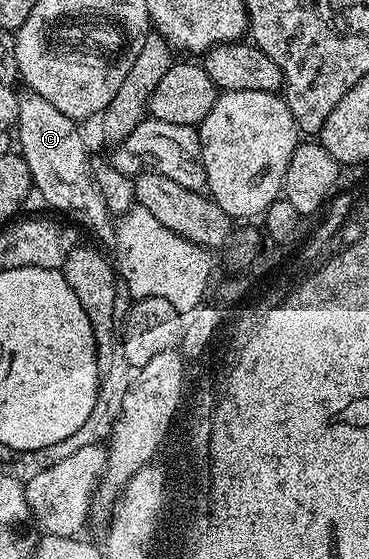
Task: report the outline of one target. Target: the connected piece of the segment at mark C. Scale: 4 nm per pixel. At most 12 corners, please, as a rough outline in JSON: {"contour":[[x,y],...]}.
{"contour":[[19,99],[17,145],[37,193],[110,238],[113,217],[75,149],[76,122]]}

